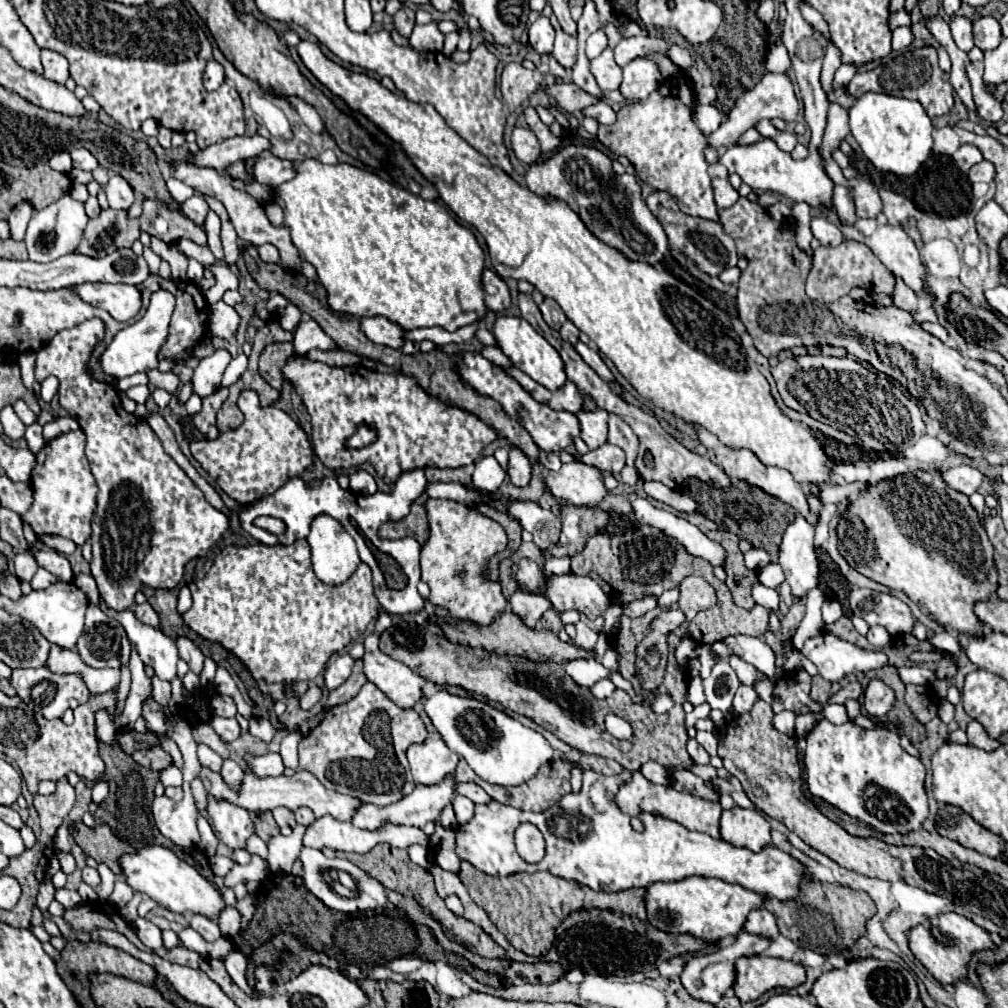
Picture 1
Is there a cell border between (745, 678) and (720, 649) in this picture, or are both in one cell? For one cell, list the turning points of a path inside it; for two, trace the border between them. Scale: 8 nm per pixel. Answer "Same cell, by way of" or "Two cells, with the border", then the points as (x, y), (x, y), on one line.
Two cells, with the border (727, 661), (733, 655), (739, 656), (742, 660), (755, 666), (761, 673), (764, 673), (767, 679)

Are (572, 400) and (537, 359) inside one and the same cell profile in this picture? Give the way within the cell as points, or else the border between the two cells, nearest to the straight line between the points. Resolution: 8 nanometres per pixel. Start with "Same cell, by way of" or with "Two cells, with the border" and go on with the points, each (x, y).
Two cells, with the border (513, 367), (518, 368), (518, 370), (530, 376), (532, 380), (545, 386), (552, 392), (559, 390), (569, 381)

